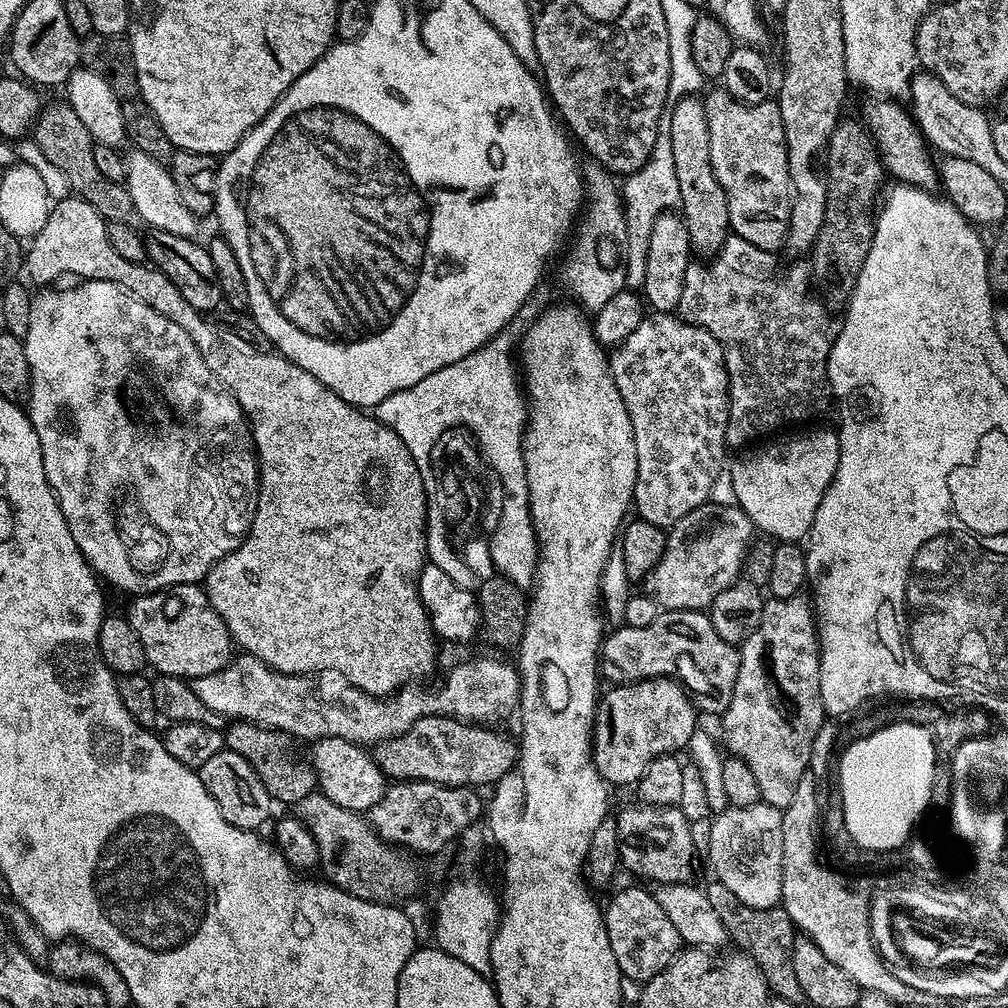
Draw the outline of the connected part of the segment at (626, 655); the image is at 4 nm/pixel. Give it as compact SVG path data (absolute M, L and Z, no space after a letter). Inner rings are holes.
M664 610L650 626L617 627L605 635L598 657L601 677L605 681L612 680L608 682L613 685L635 684L637 680L651 680L658 676L675 677L701 713L716 714L724 713L730 706L739 665L737 645L718 638L711 615L704 610Z

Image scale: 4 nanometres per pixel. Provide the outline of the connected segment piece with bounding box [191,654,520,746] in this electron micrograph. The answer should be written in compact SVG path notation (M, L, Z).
M240 654L233 658L222 670L214 670L214 674L200 676L191 681L194 694L210 706L222 717L233 721L249 720L263 728L271 728L285 737L297 736L300 740L315 742L322 738L337 736L361 746L375 746L382 740L401 736L406 730L418 722L418 718L427 716L454 716L457 720L469 722L492 722L495 716L506 716L519 707L520 674L512 665L503 664L500 660L472 660L469 664L460 664L444 680L444 685L435 692L432 688L423 688L420 682L413 682L400 689L399 692L377 698L366 694L360 688L355 688L348 679L337 672L321 672L303 676L287 676L269 668L258 658Z

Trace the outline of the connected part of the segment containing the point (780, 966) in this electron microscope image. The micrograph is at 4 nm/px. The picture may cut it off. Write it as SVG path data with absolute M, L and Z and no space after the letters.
M719 882L707 885L706 891L710 898L710 906L714 906L718 918L722 918L731 943L739 951L746 953L758 966L758 970L762 970L768 983L769 993L775 999L786 1001L790 1006L803 1005L805 998L798 986L798 978L794 978L794 962L792 961L792 944L798 932L790 917L785 914L783 907L758 910L754 906L746 906L742 898L736 897L731 890L726 890L726 886Z

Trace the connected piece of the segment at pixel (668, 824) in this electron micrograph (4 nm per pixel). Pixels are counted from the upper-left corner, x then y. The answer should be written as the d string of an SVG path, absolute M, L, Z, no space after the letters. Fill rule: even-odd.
M633 802L614 816L620 843L620 863L629 868L636 876L644 880L653 880L653 885L687 884L693 879L692 863L696 860L696 840L692 837L693 825L683 816L680 807L656 807L654 805Z

